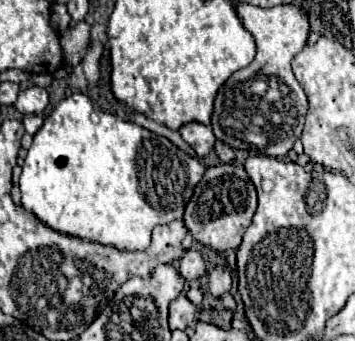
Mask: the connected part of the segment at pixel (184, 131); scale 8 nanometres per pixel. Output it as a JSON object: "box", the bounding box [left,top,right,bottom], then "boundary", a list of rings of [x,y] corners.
{"box":[180,122,216,158],"boundary":[[[198,122],[186,124],[180,128],[180,136],[184,138],[184,142],[188,142],[188,146],[196,152],[196,156],[200,158],[208,158],[214,152],[214,144],[216,144],[216,136],[212,132],[212,128],[202,126]]]}

